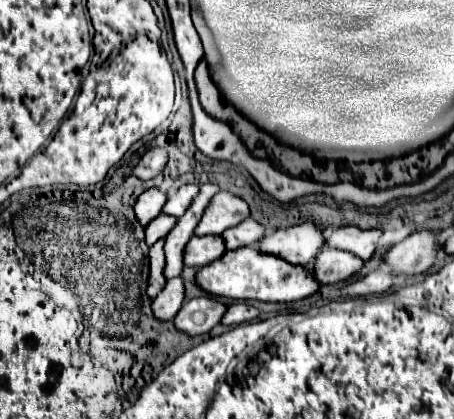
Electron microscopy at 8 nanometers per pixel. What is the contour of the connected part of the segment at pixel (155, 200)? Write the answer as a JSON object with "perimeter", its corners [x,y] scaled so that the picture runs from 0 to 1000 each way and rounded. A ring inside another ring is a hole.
{"perimeter":[[[339,446],[322,451],[300,475],[300,484],[295,484],[295,513],[300,513],[304,532],[313,532],[313,542],[326,537],[339,518],[352,513],[352,494],[361,494],[361,475],[366,475],[366,465],[357,456],[339,451]]]}

